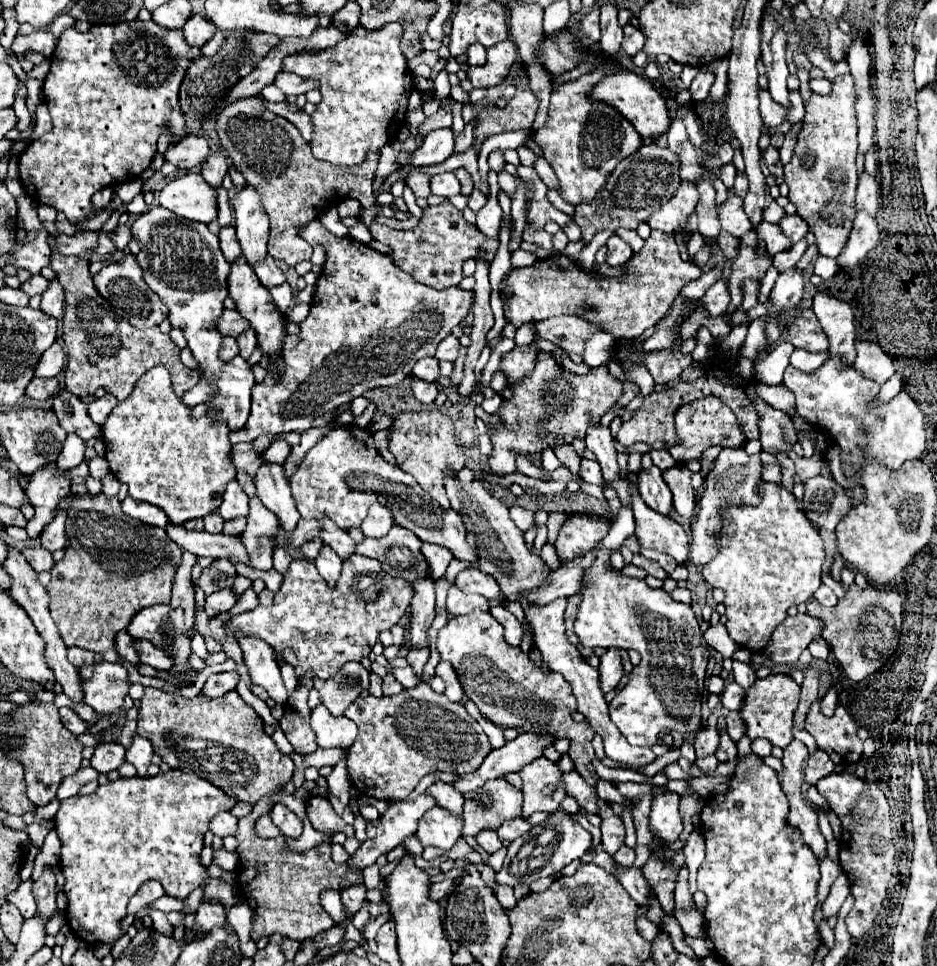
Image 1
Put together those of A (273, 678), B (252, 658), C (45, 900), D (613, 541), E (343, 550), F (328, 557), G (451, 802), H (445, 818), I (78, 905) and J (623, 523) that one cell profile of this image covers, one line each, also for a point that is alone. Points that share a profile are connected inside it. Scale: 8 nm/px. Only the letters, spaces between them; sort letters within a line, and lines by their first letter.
A B
C
D J
E
F
G
H
I

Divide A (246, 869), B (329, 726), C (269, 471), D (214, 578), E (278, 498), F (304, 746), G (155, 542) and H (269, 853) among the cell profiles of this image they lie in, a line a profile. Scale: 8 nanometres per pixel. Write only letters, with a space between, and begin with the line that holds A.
A H
B
C E
D
F
G

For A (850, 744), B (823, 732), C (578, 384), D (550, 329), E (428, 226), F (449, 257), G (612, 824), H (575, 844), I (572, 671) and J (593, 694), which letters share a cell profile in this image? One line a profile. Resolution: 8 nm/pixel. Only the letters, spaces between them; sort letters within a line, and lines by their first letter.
A B
C
D
E F
G
H
I J

